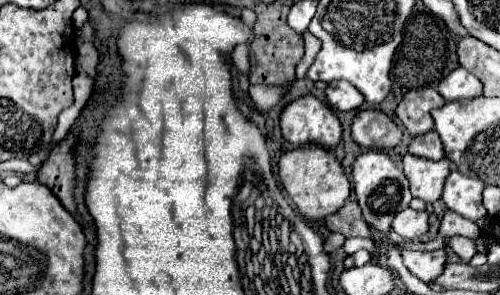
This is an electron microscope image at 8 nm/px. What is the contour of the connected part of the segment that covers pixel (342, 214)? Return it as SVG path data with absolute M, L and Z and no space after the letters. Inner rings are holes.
M357 202L345 204L339 212L325 218L325 226L329 232L341 232L345 238L359 236L359 238L371 238L371 228L363 220L361 208Z

